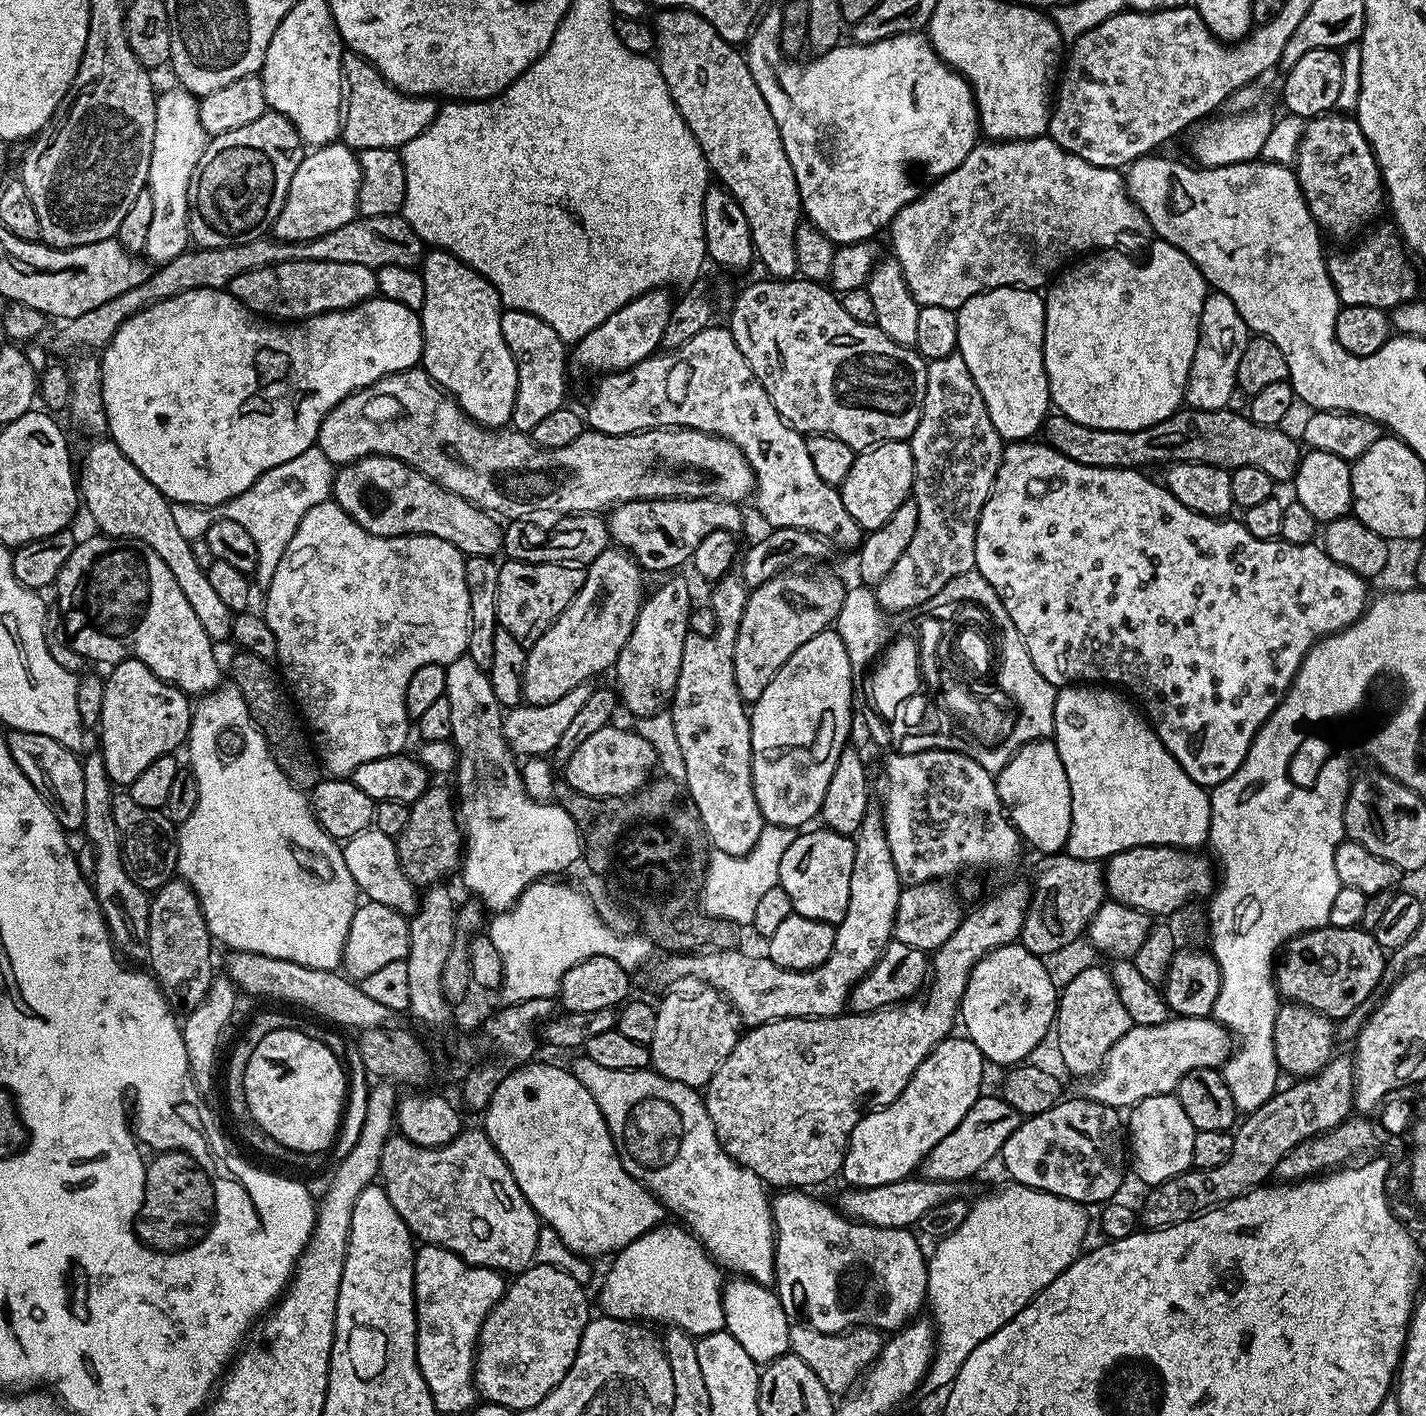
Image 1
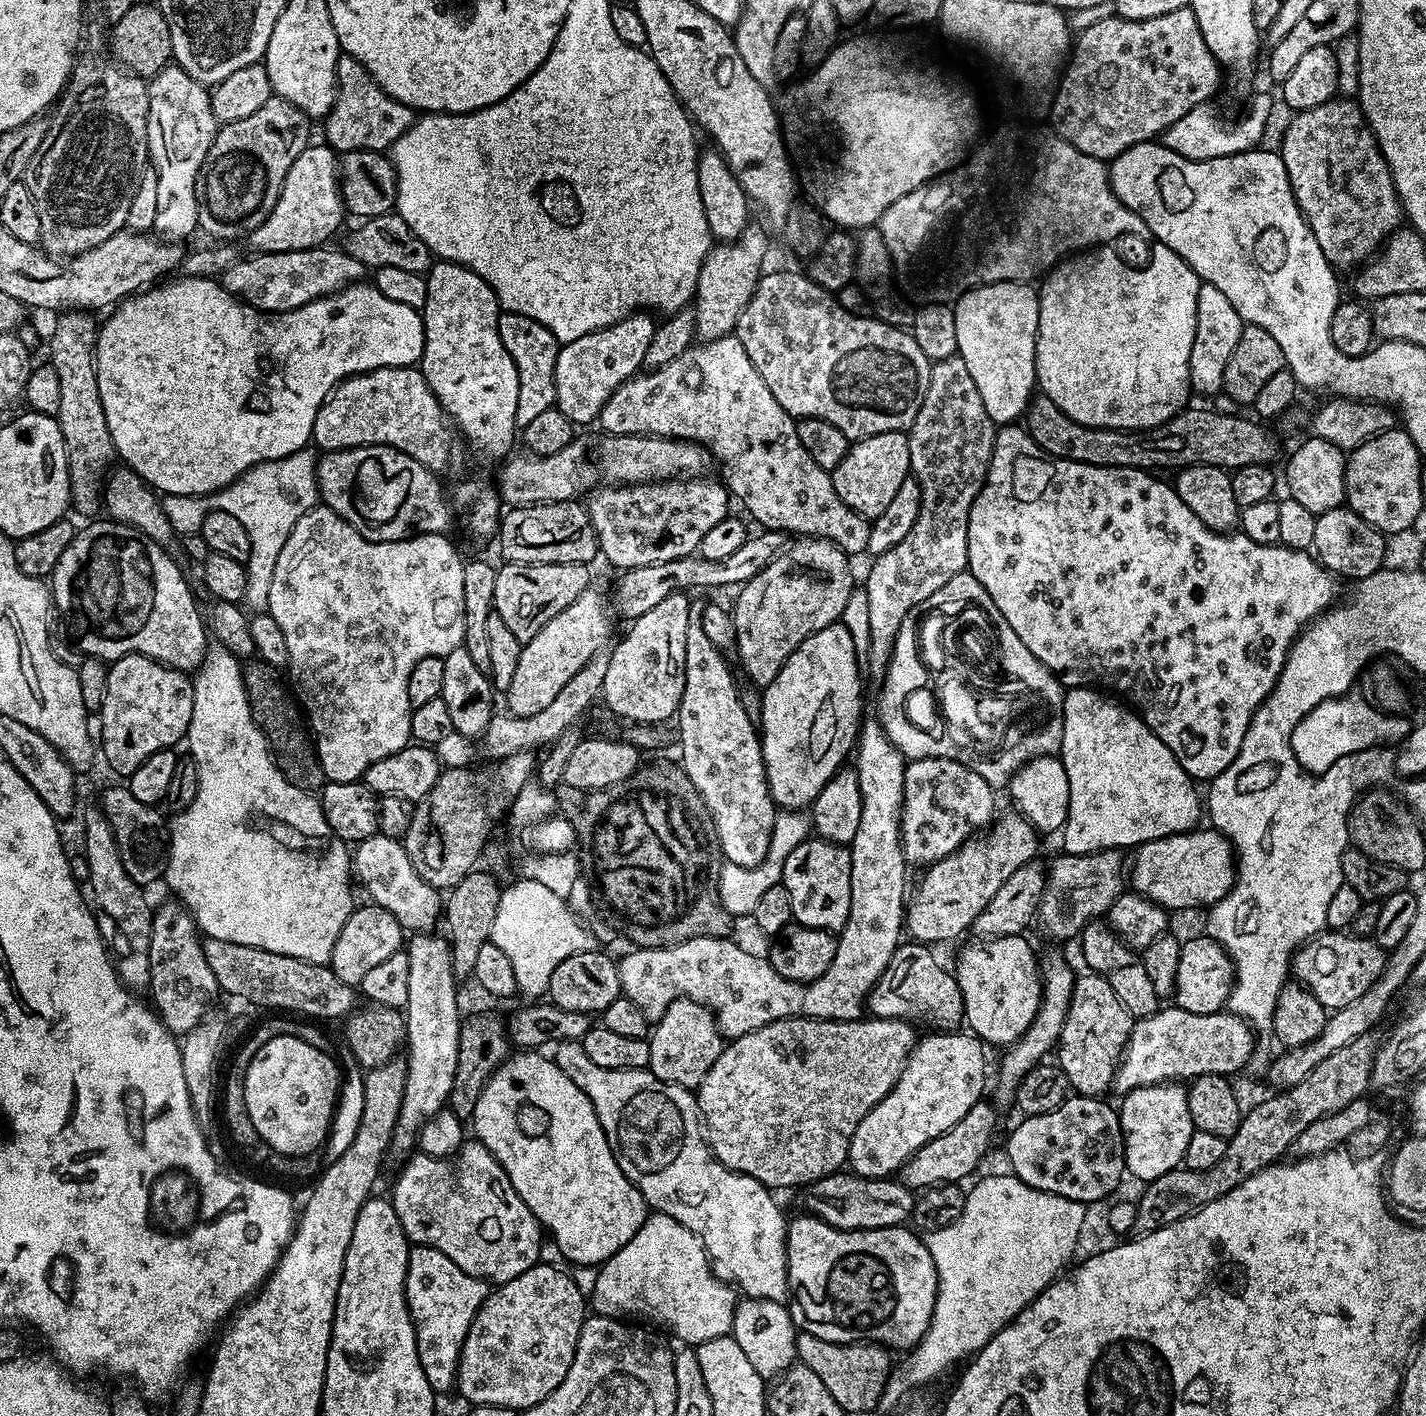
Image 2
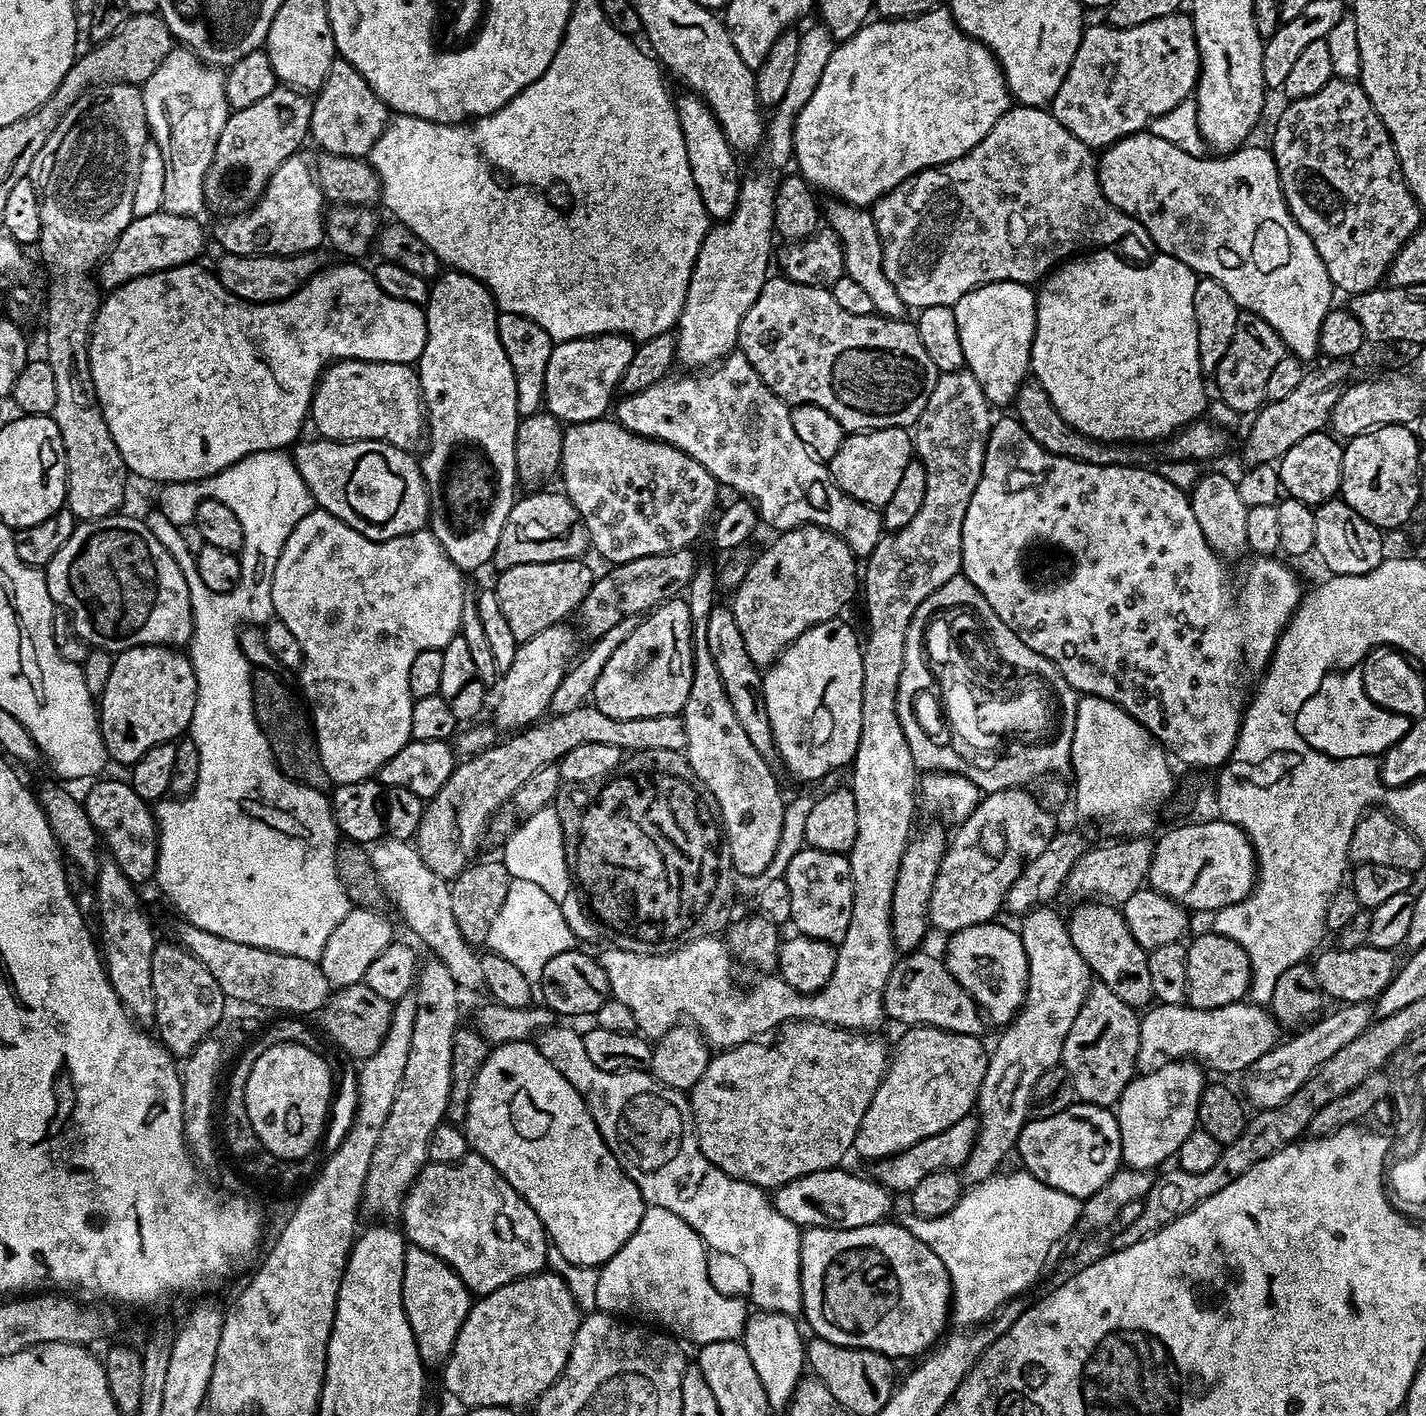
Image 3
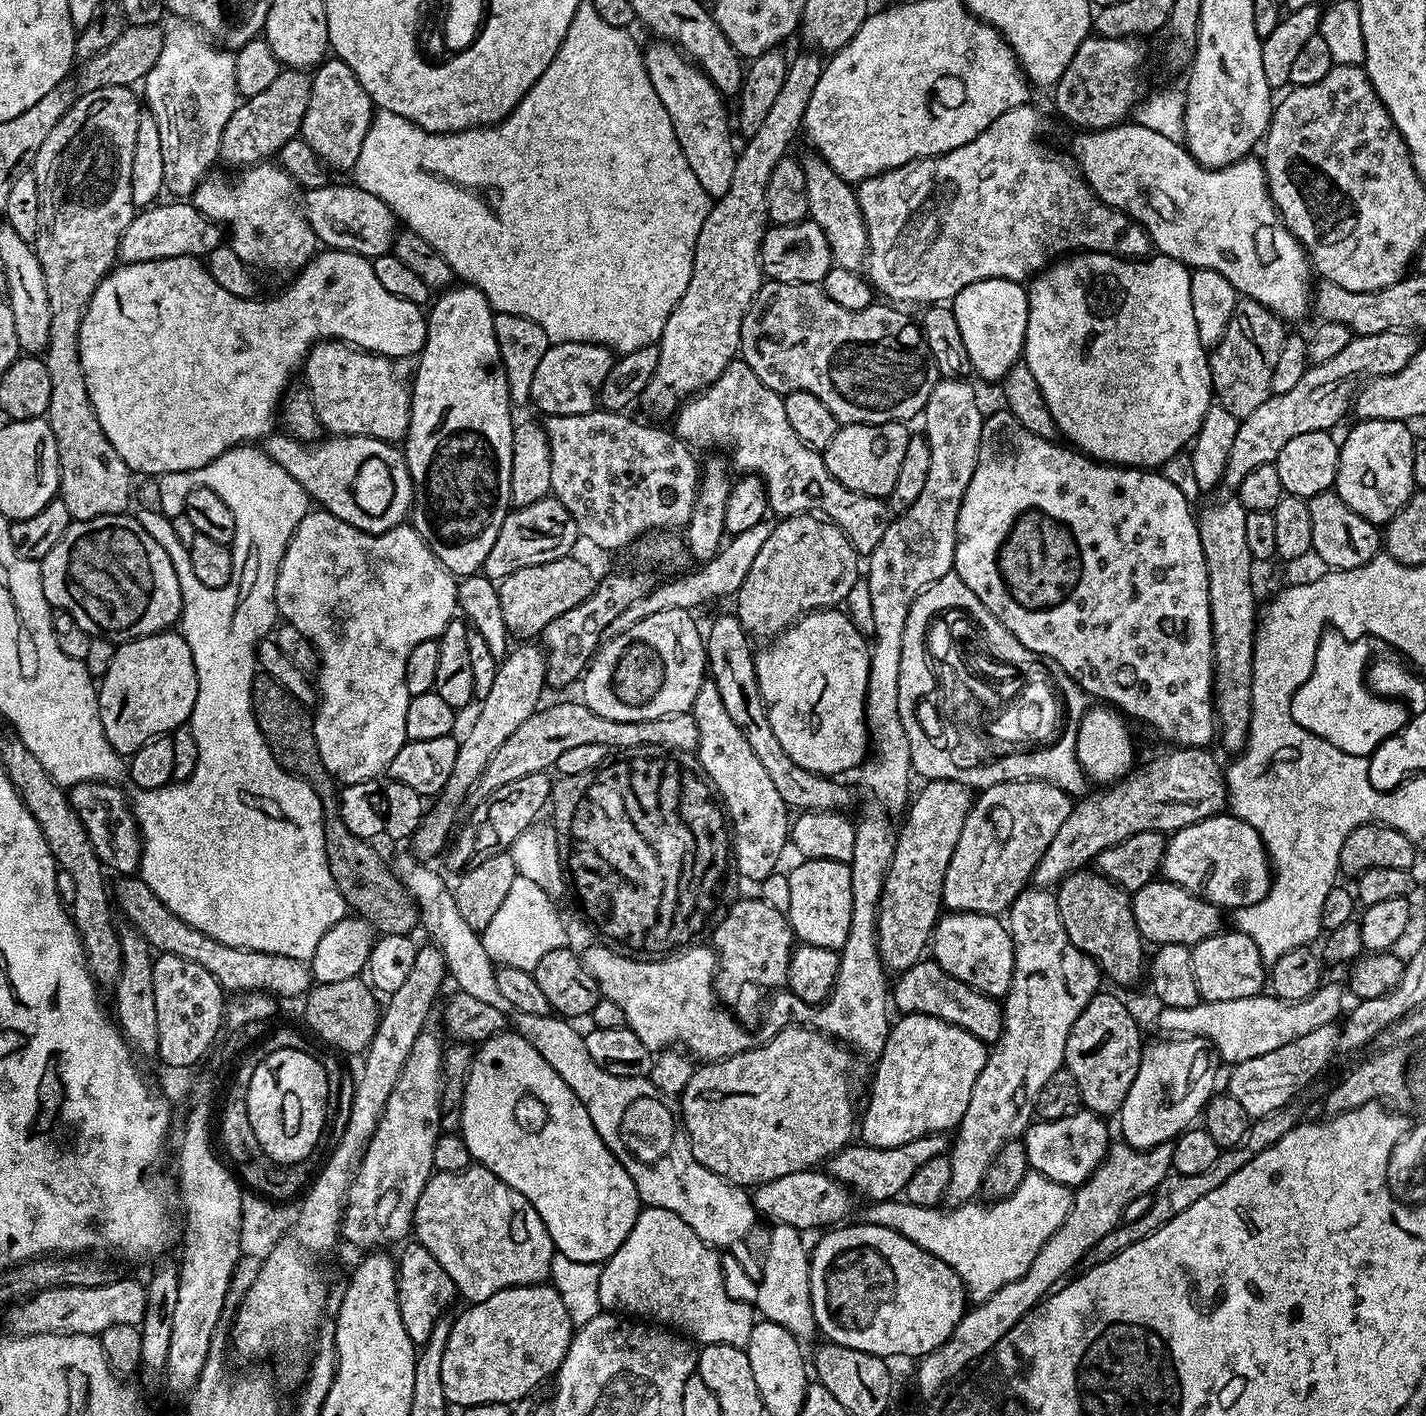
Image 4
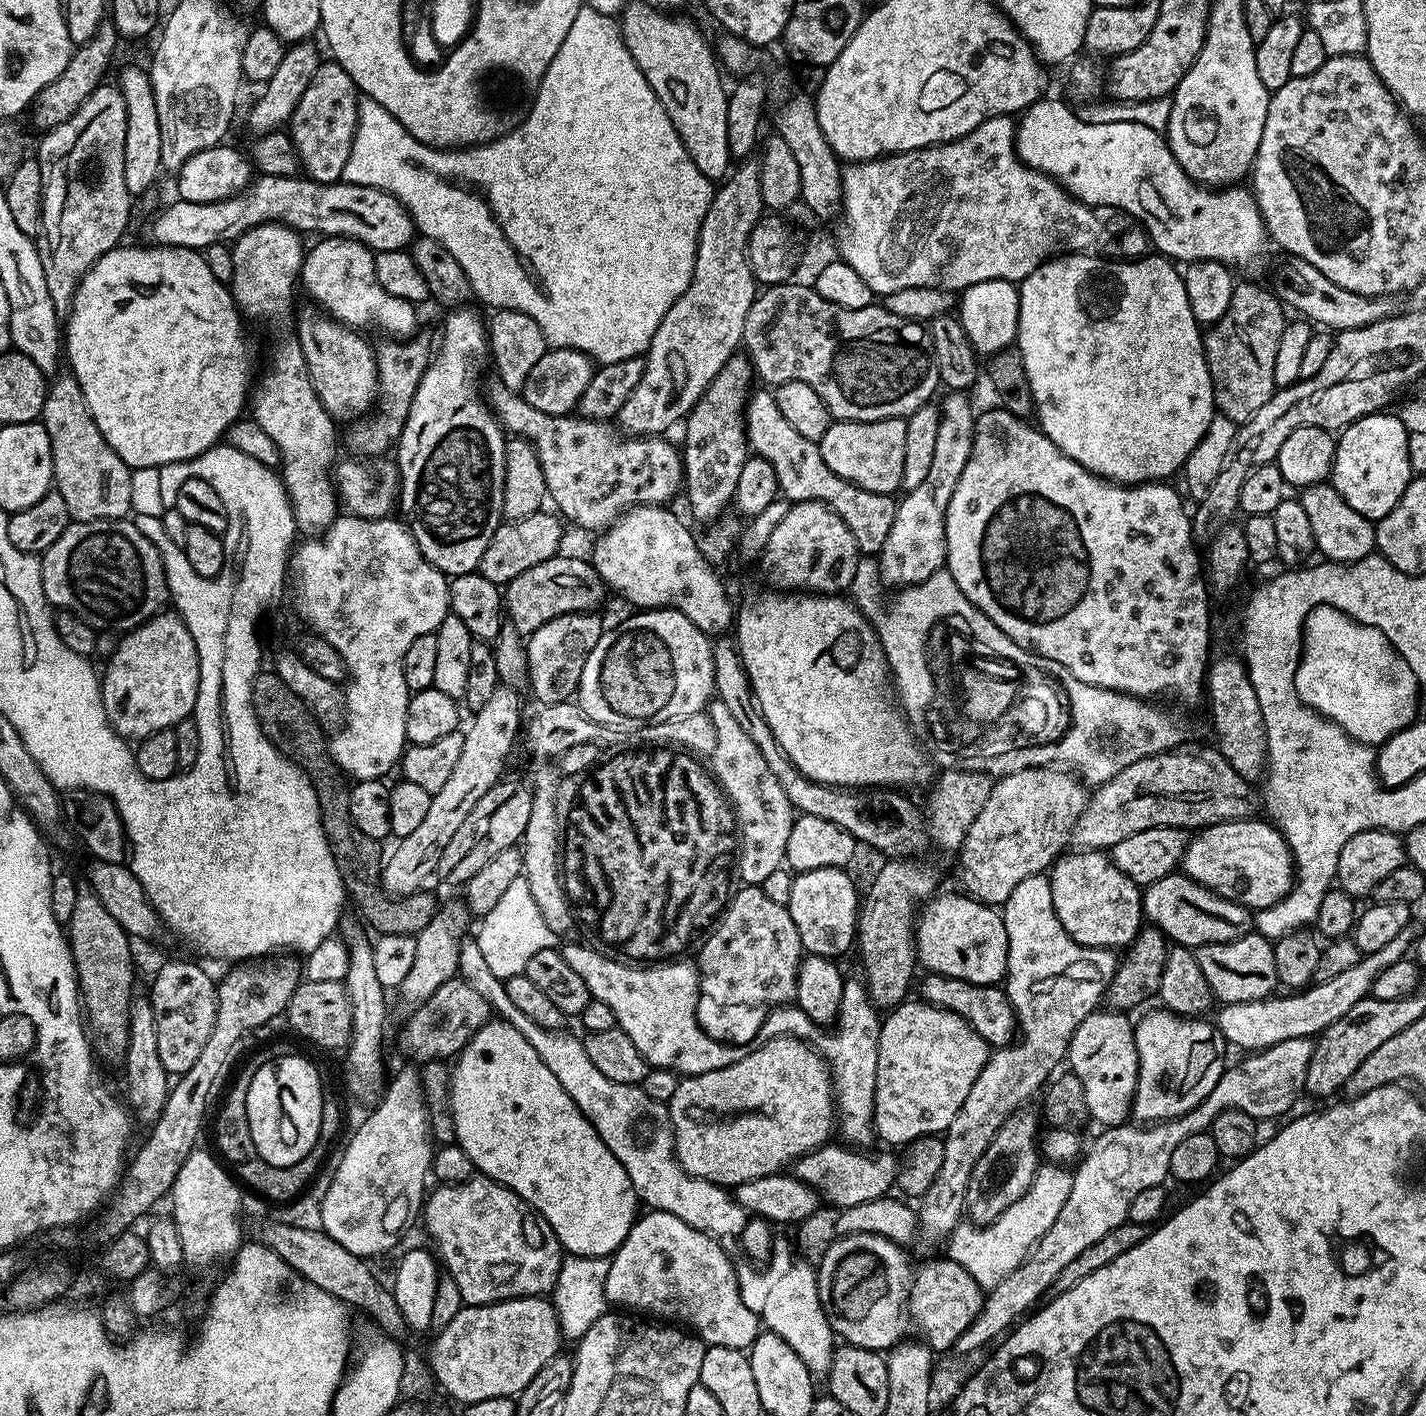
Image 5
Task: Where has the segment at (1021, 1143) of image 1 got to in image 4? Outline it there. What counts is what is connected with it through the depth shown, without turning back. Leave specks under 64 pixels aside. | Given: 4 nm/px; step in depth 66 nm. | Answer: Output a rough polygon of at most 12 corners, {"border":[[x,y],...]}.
{"border":[[1105,1117],[1037,1119],[1022,1137],[1029,1169],[1085,1184],[1110,1147]]}

